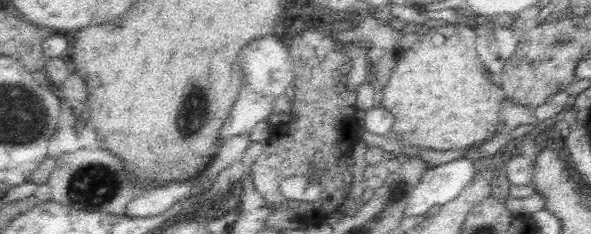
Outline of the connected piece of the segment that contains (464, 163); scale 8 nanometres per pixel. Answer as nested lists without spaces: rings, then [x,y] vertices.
[[[468,155],[428,168],[410,192],[405,217],[426,216],[434,205],[442,206],[456,199],[472,181],[475,172],[473,160]]]

